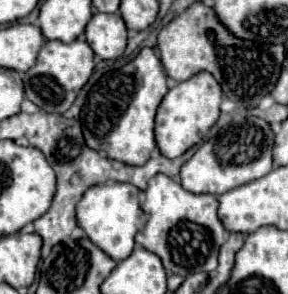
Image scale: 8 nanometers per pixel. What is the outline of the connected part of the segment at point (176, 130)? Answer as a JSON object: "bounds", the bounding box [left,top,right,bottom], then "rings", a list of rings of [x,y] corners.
{"bounds":[156,71,222,159],"rings":[[[206,71],[170,89],[164,95],[156,113],[156,145],[160,153],[172,159],[172,157],[180,157],[184,151],[196,145],[208,133],[208,129],[216,123],[220,115],[220,101],[222,101],[222,89],[218,81],[214,81],[214,77]]]}

